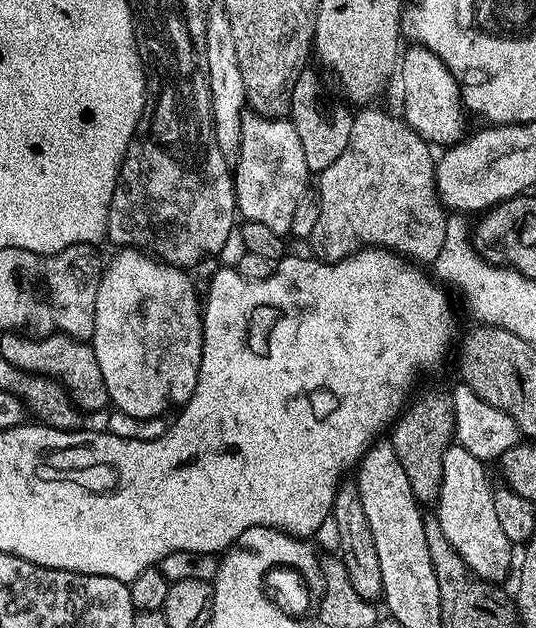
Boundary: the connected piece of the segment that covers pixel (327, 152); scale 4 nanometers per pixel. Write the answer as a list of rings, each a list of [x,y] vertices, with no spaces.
[[[302,69],[295,83],[295,91],[291,95],[289,112],[295,131],[299,135],[299,143],[303,143],[303,159],[307,159],[309,172],[320,175],[324,169],[331,167],[331,163],[335,163],[335,159],[339,159],[339,155],[343,155],[343,151],[347,151],[347,139],[353,126],[353,113],[344,100],[336,101],[321,86],[320,79],[311,69]]]

